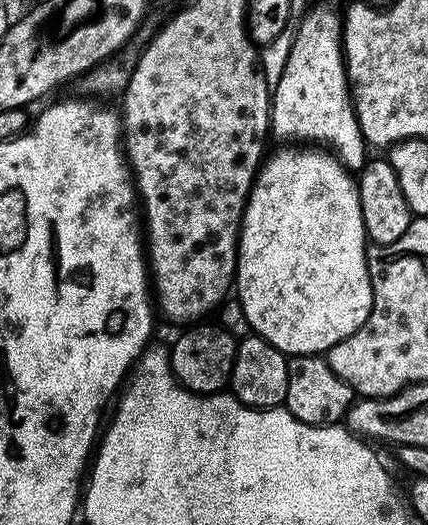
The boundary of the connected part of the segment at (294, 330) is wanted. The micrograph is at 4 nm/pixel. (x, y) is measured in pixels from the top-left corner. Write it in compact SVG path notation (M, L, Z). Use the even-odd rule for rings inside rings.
M288 145L288 150L279 150L275 155L268 157L260 165L255 181L251 184L251 195L247 198L247 206L243 209L243 220L239 228L239 248L235 264L234 293L239 293L239 306L243 309L243 318L252 326L254 333L273 344L282 354L298 356L300 354L322 355L332 350L341 340L345 340L365 320L373 304L371 291L371 277L367 271L367 248L369 239L367 229L361 216L361 200L359 188L352 171L335 157L334 153L323 148L300 148L298 145Z

